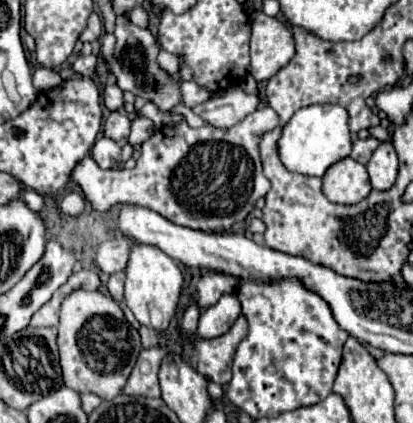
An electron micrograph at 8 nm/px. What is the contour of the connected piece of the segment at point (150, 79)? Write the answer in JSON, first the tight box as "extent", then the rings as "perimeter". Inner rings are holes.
{"extent":[109,16,183,112],"perimeter":[[[119,16],[117,26],[115,26],[115,38],[117,38],[117,44],[115,44],[113,56],[109,58],[109,72],[117,78],[117,86],[123,92],[131,92],[133,96],[153,102],[161,112],[169,112],[175,106],[183,104],[181,80],[171,76],[167,70],[163,70],[157,64],[159,42],[147,28],[139,28]]]}

